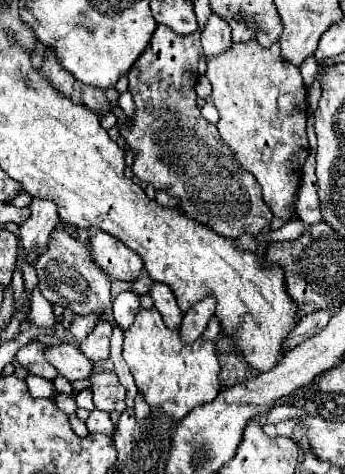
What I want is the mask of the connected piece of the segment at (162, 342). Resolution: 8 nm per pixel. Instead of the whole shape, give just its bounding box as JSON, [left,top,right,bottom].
[123,309,219,421]

